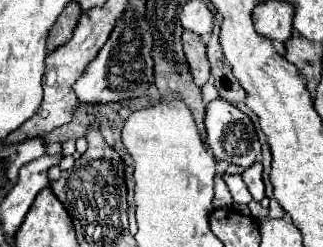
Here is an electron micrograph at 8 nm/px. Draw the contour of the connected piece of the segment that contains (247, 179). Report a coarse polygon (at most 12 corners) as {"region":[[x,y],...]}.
{"region":[[262,163],[248,167],[242,173],[254,201],[262,201]]}

